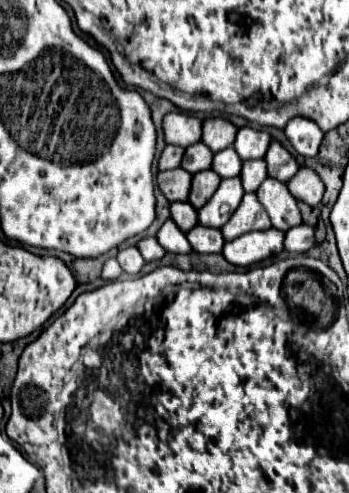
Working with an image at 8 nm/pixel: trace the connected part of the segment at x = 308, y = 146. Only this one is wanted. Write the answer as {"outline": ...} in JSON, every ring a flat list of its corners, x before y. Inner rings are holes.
{"outline":[[295,117,285,125,283,131,299,155,315,157,323,139,323,131,313,121,307,121,305,117]]}

